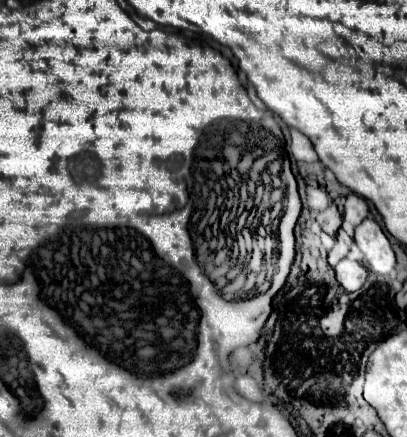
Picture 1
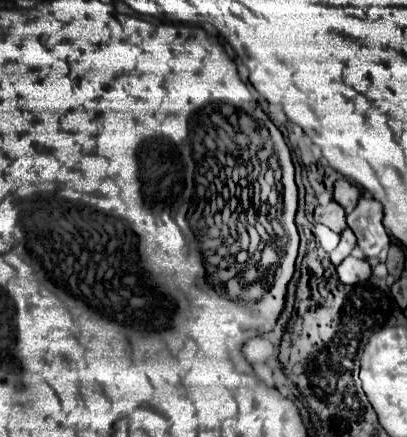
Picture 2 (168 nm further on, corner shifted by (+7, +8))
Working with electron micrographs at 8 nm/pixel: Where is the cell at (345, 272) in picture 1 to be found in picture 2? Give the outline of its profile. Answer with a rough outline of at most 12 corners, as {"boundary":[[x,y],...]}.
{"boundary":[[347,256],[337,266],[343,284],[357,284],[371,276],[367,260]]}

